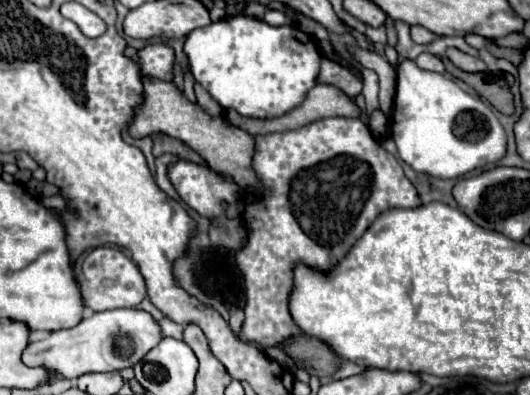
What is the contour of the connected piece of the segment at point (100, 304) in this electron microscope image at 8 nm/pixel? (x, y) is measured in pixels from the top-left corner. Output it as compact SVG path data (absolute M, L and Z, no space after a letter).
M118 248L92 250L80 264L78 286L84 306L92 308L94 312L114 310L114 308L134 308L136 304L140 304L140 300L146 294L146 284L138 266L130 258L126 258Z

